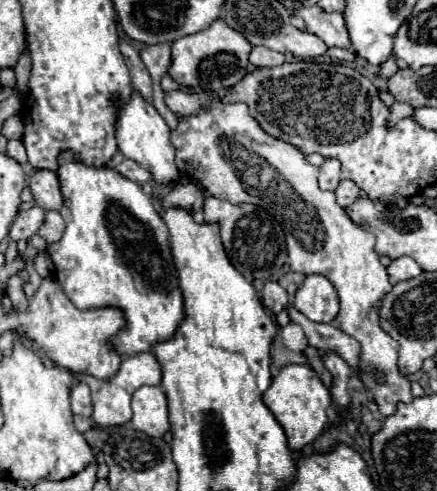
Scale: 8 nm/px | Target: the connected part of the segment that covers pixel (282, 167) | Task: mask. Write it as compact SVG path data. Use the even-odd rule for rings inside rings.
M214 103L206 105L198 115L190 115L178 121L178 129L172 131L172 145L176 147L176 165L180 173L184 173L188 179L200 183L206 193L210 193L216 199L224 199L230 203L254 203L270 211L270 215L282 225L286 235L286 247L288 247L288 265L292 271L302 275L324 275L332 281L332 285L338 291L340 297L340 313L336 317L338 327L352 335L362 345L362 381L368 391L374 393L374 399L380 407L380 413L384 417L392 415L396 411L398 401L412 401L410 381L408 377L400 375L396 367L396 349L398 343L382 331L378 313L382 297L392 289L388 281L388 273L380 263L380 257L374 253L374 235L370 231L360 229L356 223L352 223L344 211L334 199L332 191L322 191L318 187L318 167L308 165L304 161L304 155L292 147L290 143L284 143L280 139L270 137L260 129L260 125L248 115L248 107L244 103ZM372 371L380 371L386 379L386 383L376 383L372 377Z

